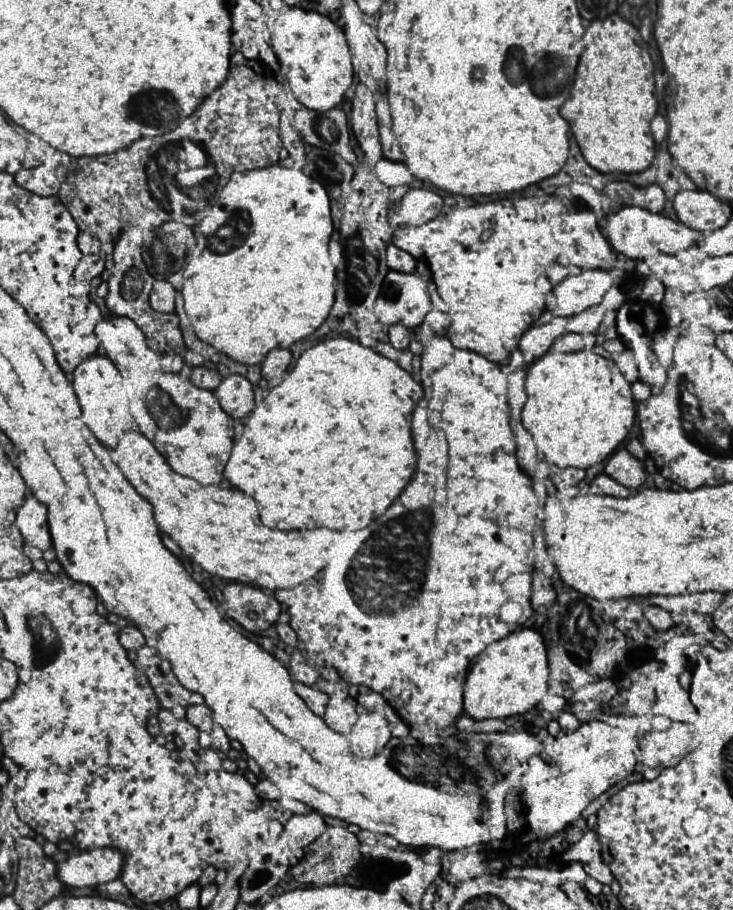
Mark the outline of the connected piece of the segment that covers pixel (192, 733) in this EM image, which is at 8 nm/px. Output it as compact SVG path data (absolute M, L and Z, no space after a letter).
M185 718L185 720L179 720L179 726L177 726L177 736L183 740L183 742L197 742L197 736L199 736L199 730Z

